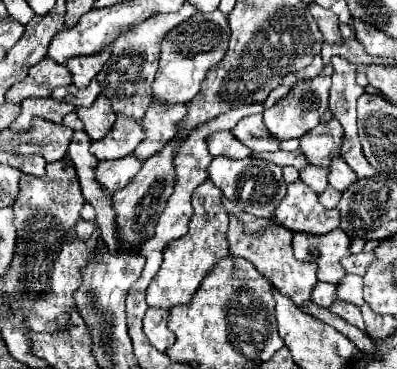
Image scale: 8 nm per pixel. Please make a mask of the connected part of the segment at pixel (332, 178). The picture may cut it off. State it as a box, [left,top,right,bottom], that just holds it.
[329,158,357,190]

